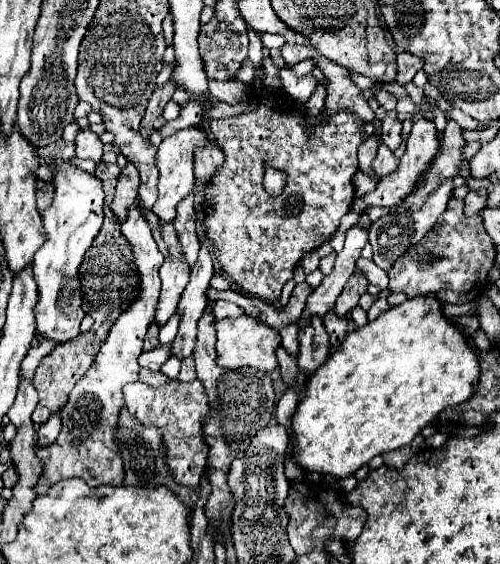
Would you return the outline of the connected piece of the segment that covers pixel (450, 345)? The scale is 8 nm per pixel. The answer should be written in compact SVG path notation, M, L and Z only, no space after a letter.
M415 296L415 298L409 298L407 302L399 304L399 306L393 306L391 310L387 310L385 314L381 314L377 320L373 322L367 322L363 328L357 328L353 330L345 340L343 344L331 352L331 356L325 360L325 364L315 370L307 384L305 384L305 396L303 400L297 404L297 410L291 418L291 426L293 426L293 434L295 434L295 444L293 444L293 460L297 466L301 466L305 472L319 472L319 474L331 474L335 478L347 478L347 476L353 476L361 466L369 464L371 458L379 456L379 454L385 454L385 452L391 452L391 450L397 450L405 444L409 444L431 420L437 418L437 414L447 408L447 406L455 406L455 404L461 404L463 400L469 400L471 394L475 392L477 388L477 382L479 382L479 360L475 356L475 352L467 346L465 342L465 336L461 334L461 330L451 324L443 314L441 314L441 302L435 300L435 296Z

